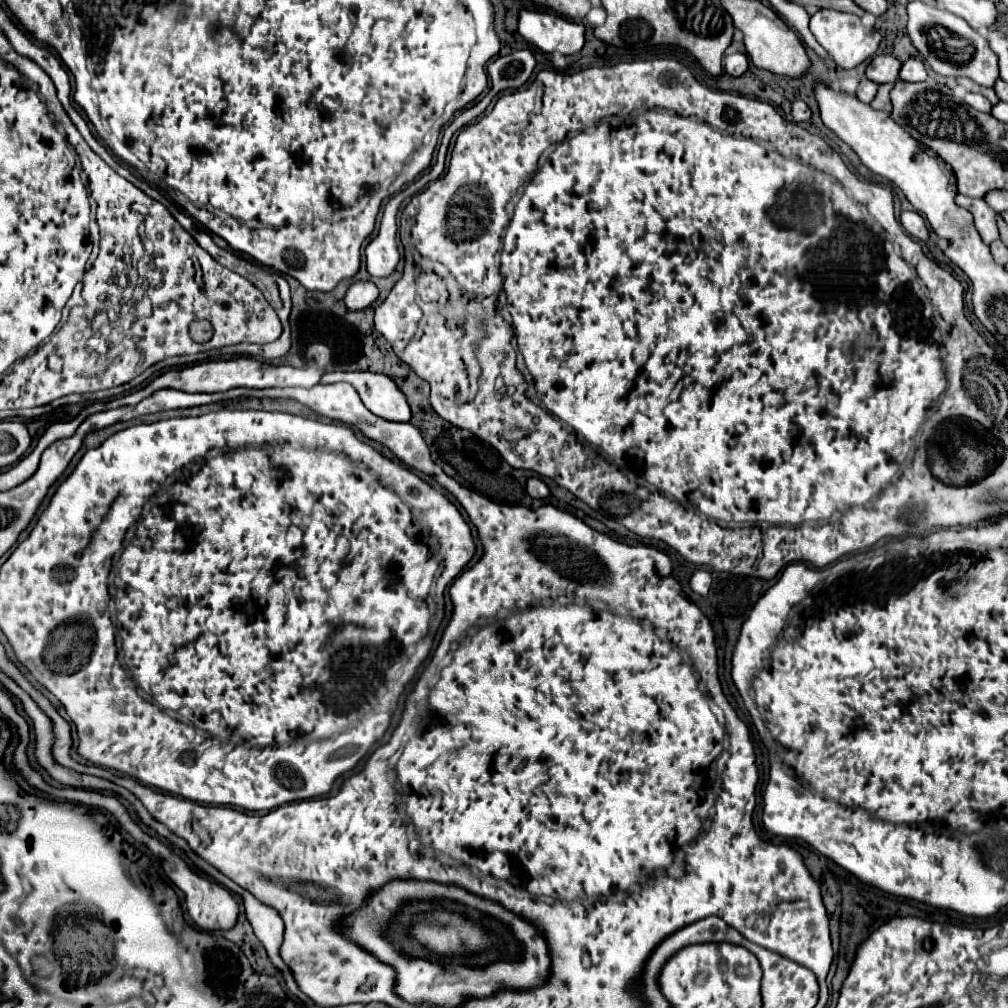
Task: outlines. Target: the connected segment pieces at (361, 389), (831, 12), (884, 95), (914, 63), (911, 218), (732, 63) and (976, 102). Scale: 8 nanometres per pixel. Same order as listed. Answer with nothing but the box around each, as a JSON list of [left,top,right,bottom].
[[319,371,411,421],[811,9,881,69],[871,83,893,111],[899,59,927,81],[899,211,929,241],[725,53,749,77],[965,93,991,111]]

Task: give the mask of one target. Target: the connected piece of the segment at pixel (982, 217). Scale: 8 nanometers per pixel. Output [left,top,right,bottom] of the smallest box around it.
[955,195,999,245]

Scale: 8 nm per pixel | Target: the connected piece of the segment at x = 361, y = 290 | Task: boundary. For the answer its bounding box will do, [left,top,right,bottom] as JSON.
[345,281,379,311]

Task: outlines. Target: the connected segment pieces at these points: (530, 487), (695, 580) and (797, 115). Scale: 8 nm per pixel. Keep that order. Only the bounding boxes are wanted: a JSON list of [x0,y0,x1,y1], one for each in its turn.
[[527,477,549,499],[689,571,711,595],[791,101,811,121]]

